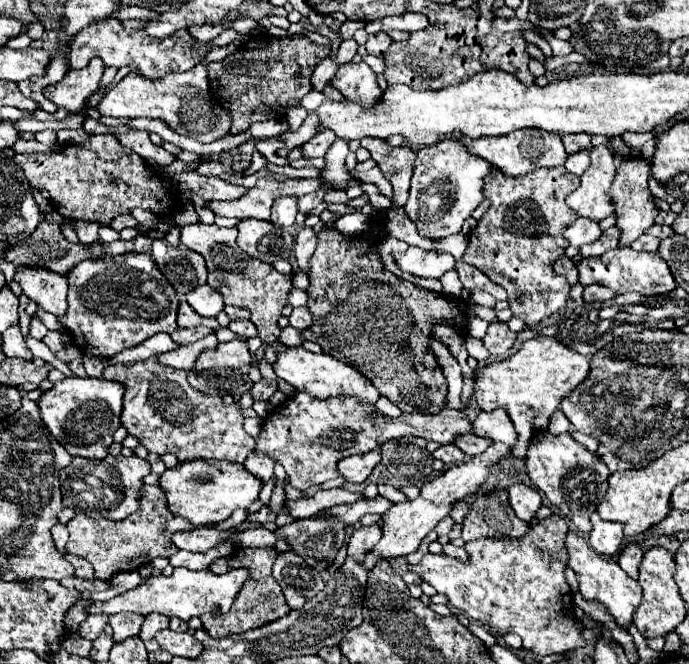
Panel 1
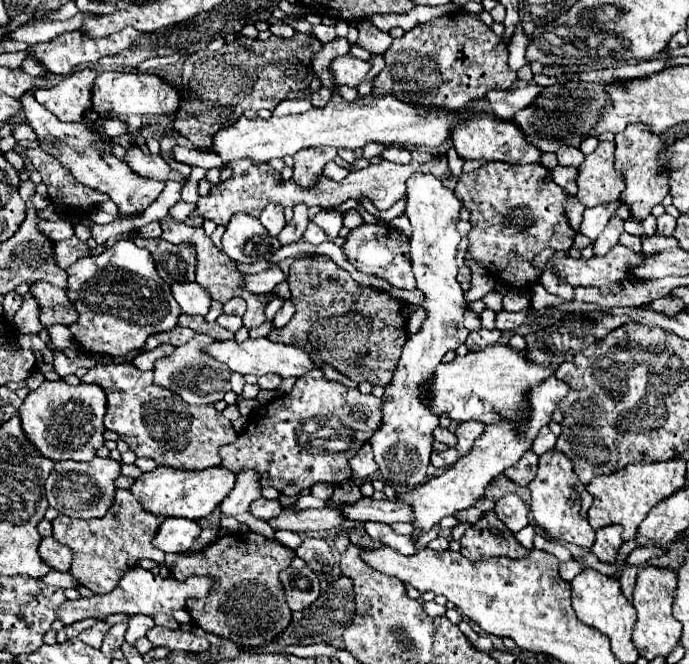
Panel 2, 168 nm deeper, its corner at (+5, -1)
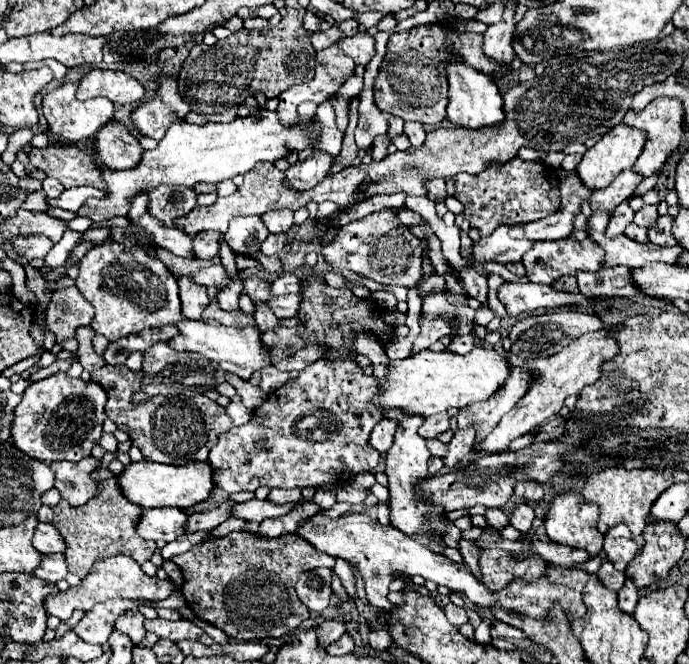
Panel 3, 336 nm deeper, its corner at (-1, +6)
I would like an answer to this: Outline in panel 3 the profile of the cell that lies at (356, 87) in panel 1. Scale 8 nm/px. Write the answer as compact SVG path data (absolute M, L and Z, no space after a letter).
M357 32L355 36L345 36L339 40L339 48L349 54L355 64L367 66L375 56L375 40L367 32Z

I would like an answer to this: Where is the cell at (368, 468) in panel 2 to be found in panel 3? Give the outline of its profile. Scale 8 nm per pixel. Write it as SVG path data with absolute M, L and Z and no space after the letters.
M383 418L371 432L371 438L369 438L369 444L373 448L377 448L381 454L385 454L391 444L393 444L393 434L397 430L397 422L389 420L389 418Z

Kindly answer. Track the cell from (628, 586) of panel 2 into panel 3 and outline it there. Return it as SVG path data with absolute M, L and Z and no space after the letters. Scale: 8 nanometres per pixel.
M627 578L625 584L623 584L623 588L617 592L617 602L619 602L621 612L625 612L625 614L633 614L637 600L639 600L639 590L637 590L635 584Z

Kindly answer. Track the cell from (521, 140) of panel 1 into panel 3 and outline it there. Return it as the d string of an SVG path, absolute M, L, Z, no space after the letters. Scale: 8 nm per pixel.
M449 56L447 58L447 82L449 82L449 106L447 106L447 120L453 124L453 126L461 126L461 128L471 128L471 130L477 130L481 126L489 126L489 124L497 124L505 118L505 112L503 112L503 98L497 90L497 84L495 80L457 60L455 56Z

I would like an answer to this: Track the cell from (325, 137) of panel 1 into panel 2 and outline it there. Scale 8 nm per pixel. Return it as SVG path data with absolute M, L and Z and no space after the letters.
M323 147L323 149L301 149L299 153L293 155L295 165L293 165L293 179L303 185L311 187L315 179L323 173L325 163L333 161L337 157L337 149Z

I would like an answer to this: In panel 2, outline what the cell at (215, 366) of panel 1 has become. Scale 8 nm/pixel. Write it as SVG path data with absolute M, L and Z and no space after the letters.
M197 335L191 339L191 343L177 347L171 357L159 359L155 363L155 369L153 369L155 383L165 387L165 389L171 389L173 393L177 393L187 403L203 405L203 403L221 401L223 395L229 391L231 371L227 369L227 365L221 365L219 361L213 361L213 357L207 357L207 353L203 353L203 349L207 345L211 345L211 341L213 341L213 337Z

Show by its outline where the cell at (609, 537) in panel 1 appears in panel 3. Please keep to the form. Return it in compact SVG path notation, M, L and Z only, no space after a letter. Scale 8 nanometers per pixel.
M617 524L605 534L603 552L619 572L625 572L635 554L641 552L641 546L643 546L641 536L633 536L629 534L629 528L625 524Z

